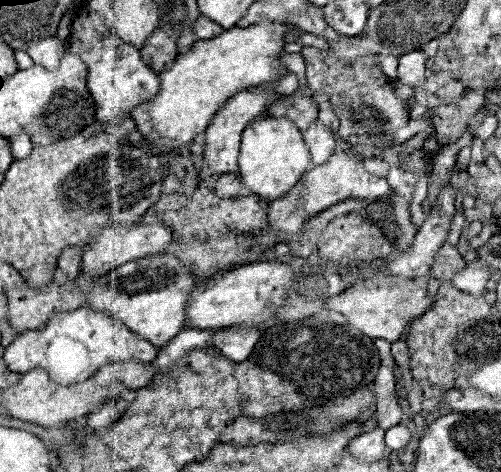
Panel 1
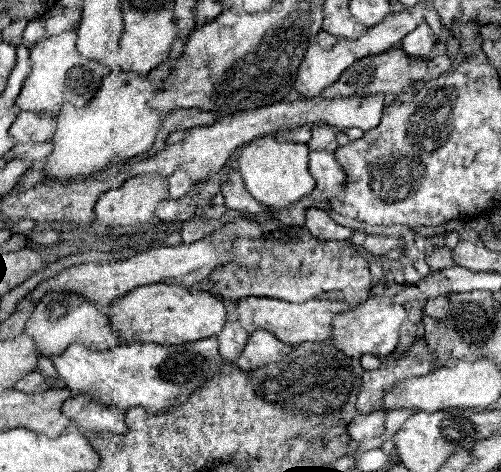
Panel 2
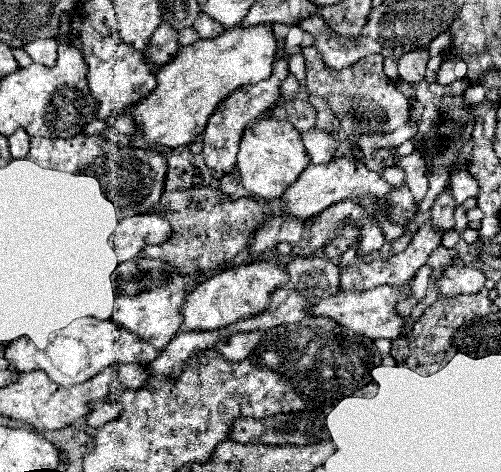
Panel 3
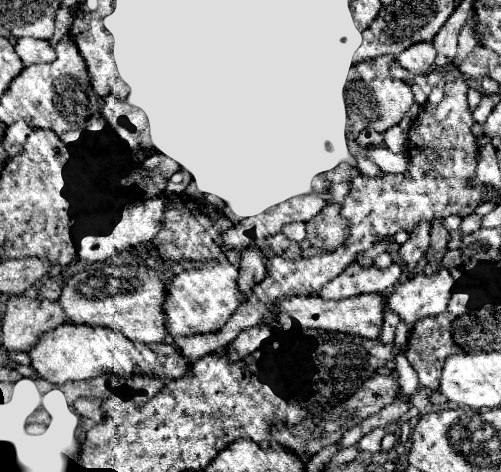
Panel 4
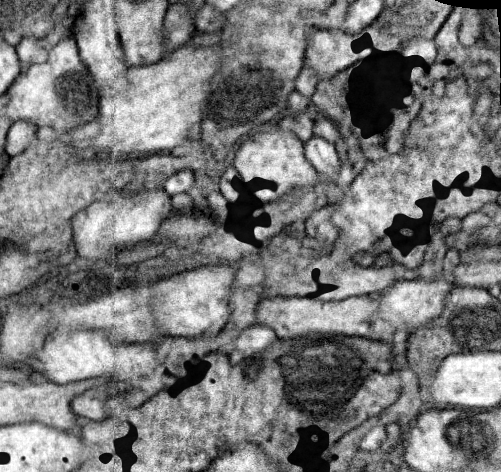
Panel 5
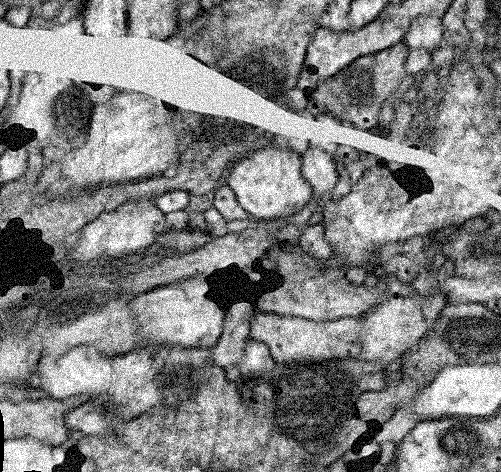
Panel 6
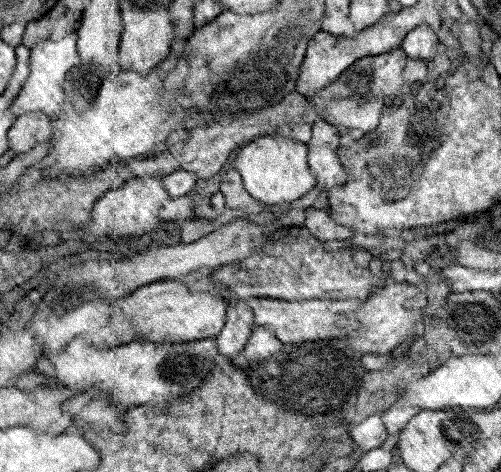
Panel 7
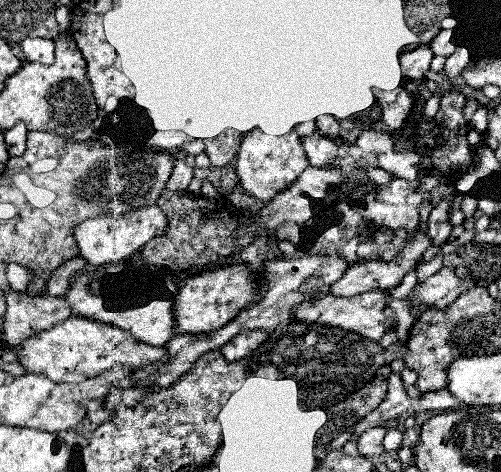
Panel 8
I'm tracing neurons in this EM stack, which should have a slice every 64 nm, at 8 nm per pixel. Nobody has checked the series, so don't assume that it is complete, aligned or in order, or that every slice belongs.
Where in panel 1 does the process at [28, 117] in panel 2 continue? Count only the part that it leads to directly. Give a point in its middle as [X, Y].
[23, 148]

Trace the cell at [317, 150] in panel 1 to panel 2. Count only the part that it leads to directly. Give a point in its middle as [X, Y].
[330, 179]

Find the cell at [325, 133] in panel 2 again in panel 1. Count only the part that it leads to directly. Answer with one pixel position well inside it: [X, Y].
[327, 115]

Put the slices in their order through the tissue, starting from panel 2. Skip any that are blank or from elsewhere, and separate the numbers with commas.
2, 7, 6, 5, 4, 8, 3, 1

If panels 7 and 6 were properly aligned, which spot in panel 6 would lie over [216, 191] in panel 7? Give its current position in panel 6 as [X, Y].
[210, 207]

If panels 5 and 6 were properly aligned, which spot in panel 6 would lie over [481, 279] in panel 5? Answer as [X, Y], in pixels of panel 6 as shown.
[477, 292]

